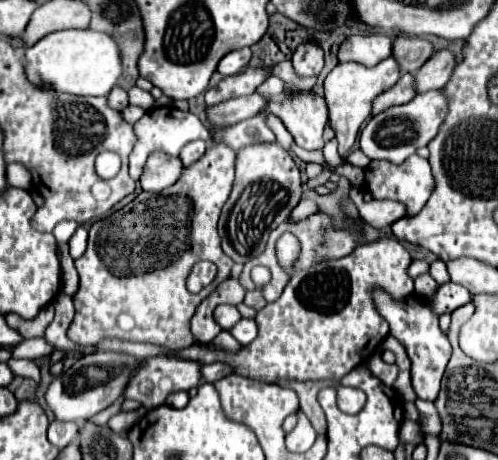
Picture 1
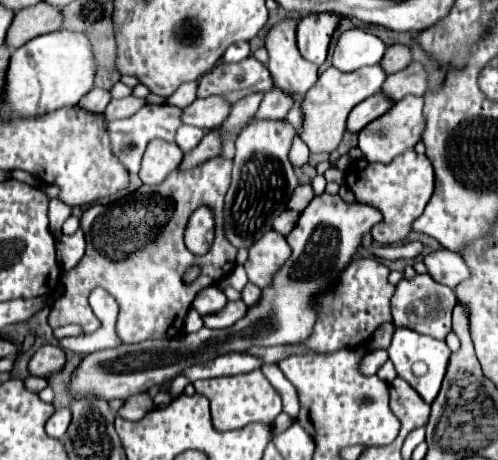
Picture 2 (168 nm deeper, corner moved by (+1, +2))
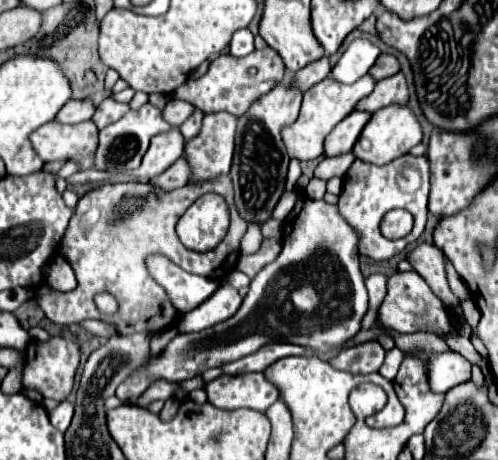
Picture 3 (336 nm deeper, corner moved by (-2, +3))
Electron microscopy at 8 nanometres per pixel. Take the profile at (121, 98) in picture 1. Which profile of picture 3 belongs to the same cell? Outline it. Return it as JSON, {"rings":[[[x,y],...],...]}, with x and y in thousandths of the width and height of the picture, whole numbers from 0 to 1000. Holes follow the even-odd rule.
{"rings":[[[141,215],[120,237],[112,259],[120,267],[165,267],[165,263],[185,259],[189,241],[193,241],[193,233],[189,233],[189,224],[181,215]]]}

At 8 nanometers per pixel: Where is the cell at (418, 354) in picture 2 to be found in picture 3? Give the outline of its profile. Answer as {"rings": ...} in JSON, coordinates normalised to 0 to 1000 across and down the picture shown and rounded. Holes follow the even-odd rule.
{"rings":[[[815,763],[811,772],[843,776],[855,789],[855,815],[863,846],[871,854],[896,854],[916,833],[944,824],[944,789],[912,763],[888,767],[847,767],[847,763]]]}

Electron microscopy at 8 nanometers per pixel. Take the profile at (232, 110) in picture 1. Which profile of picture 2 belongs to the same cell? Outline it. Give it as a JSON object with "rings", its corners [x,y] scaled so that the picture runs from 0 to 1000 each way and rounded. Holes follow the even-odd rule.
{"rings":[[[424,209],[424,213],[408,213],[408,217],[396,213],[376,235],[367,235],[363,265],[408,278],[408,283],[424,283],[456,257],[460,239],[464,239],[460,226],[440,209]]]}

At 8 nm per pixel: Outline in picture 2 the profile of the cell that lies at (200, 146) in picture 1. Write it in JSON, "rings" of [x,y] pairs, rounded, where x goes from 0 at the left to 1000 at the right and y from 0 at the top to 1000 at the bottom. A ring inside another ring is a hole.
{"rings":[[[363,274],[363,278],[355,283],[351,309],[355,309],[355,317],[359,317],[367,330],[376,330],[376,326],[392,322],[392,317],[404,309],[404,300],[408,300],[408,296],[412,296],[412,287],[408,287],[404,278],[388,278],[388,274]]]}

